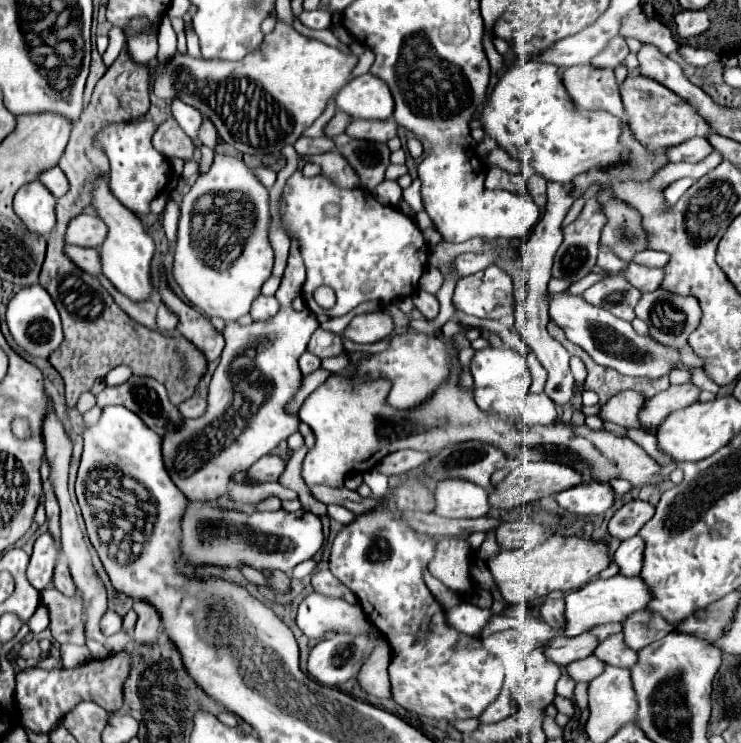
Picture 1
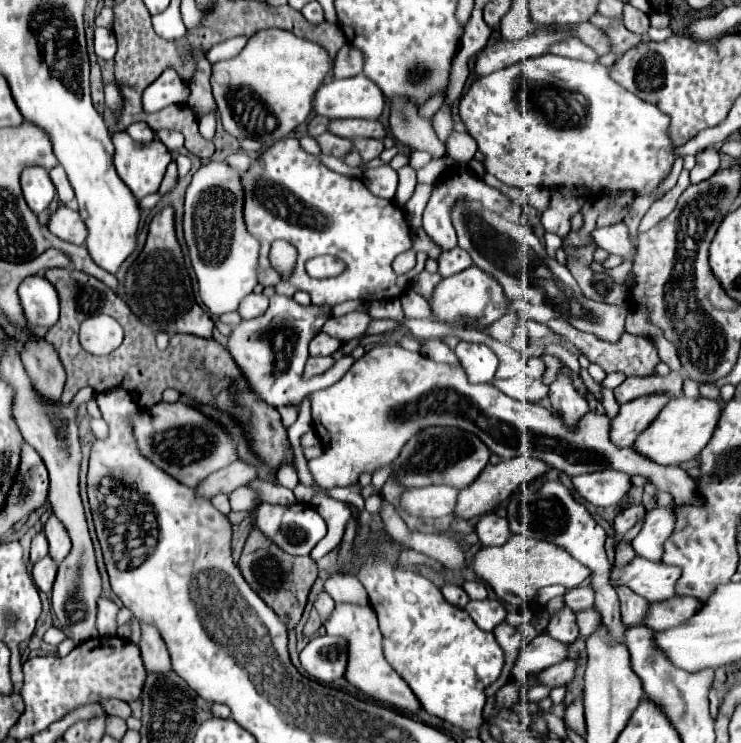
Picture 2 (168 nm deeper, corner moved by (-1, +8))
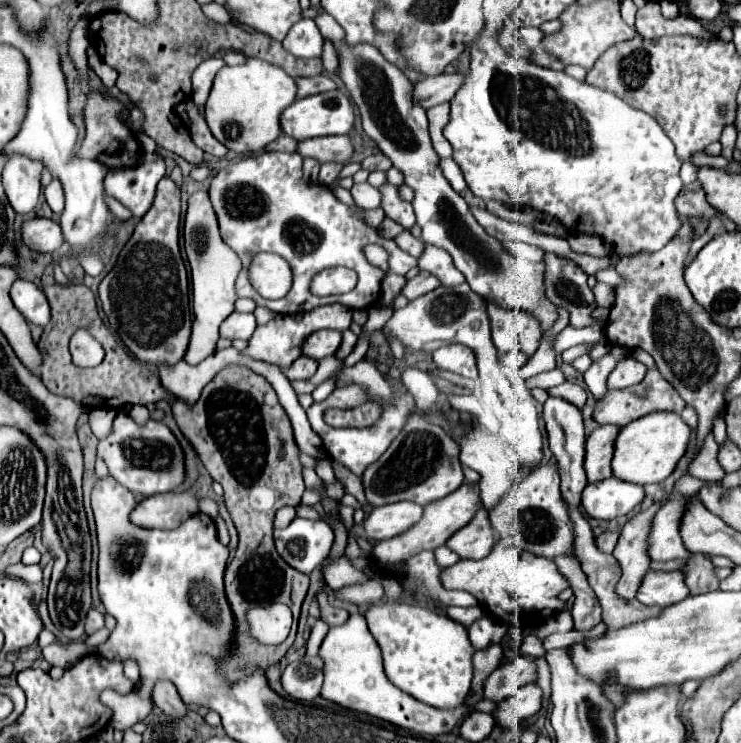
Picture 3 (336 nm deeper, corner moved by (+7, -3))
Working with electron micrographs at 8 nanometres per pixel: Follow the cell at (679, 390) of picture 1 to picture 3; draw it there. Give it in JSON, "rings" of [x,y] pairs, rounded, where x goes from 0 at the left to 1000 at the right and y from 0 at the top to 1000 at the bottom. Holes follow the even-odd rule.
{"rings":[[[811,572],[792,588],[789,634],[795,647],[822,645],[827,639],[825,618],[827,618],[830,591],[835,580],[838,580],[835,572]]]}

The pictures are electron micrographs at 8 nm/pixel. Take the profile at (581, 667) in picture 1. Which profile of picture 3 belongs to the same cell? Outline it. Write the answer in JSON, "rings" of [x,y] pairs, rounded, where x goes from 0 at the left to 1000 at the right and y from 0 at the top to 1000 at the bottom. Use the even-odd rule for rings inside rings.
{"rings":[[[714,919],[698,930],[698,935],[676,943],[665,960],[676,978],[695,978],[703,968],[722,962],[730,954],[733,930],[725,919]]]}

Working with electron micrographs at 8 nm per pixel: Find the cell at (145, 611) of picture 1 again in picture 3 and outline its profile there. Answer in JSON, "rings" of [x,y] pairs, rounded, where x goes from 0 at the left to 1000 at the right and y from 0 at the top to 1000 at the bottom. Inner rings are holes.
{"rings":[[[212,917],[206,922],[204,941],[225,962],[250,962],[250,946],[244,943],[239,925],[231,917]]]}

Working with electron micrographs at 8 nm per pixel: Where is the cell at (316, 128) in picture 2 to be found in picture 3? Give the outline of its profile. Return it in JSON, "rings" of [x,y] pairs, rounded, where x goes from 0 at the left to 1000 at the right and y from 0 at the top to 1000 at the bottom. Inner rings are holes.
{"rings":[[[379,182],[377,187],[371,187],[371,190],[363,195],[363,201],[374,201],[374,203],[398,203],[401,195],[404,195],[401,187],[393,187],[393,184],[387,184],[387,182]]]}

